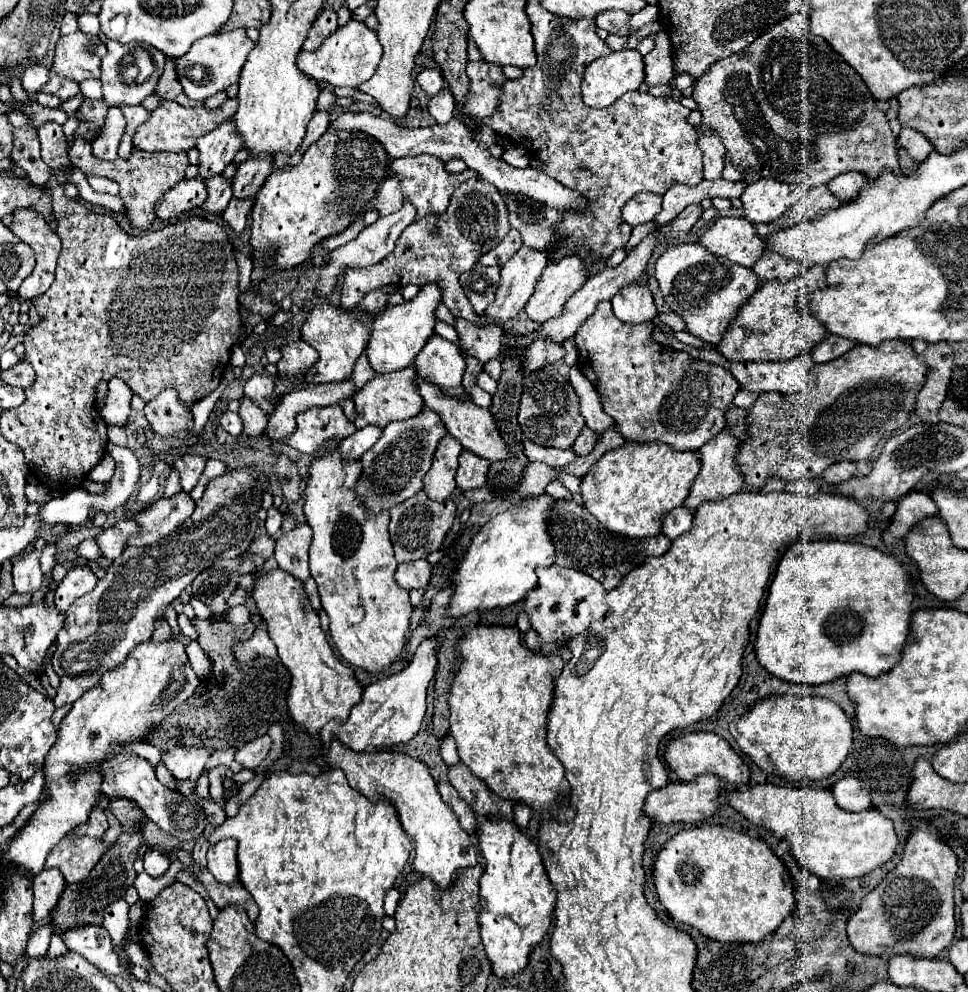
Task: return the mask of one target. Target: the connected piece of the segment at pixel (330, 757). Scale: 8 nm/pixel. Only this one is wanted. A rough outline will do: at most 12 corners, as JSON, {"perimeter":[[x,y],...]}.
{"perimeter":[[352,752],[330,768],[370,800],[390,800],[414,840],[414,870],[440,888],[478,864],[426,764]]}

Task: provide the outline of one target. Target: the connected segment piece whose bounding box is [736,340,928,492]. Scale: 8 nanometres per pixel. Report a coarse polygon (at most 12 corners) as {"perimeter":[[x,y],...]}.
{"perimeter":[[906,340],[760,394],[736,466],[748,492],[868,460],[914,412]]}

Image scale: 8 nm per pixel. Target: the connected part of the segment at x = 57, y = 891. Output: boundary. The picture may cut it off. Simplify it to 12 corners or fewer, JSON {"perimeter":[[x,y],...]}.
{"perimeter":[[42,870],[34,878],[32,920],[50,916],[64,878],[58,870]]}

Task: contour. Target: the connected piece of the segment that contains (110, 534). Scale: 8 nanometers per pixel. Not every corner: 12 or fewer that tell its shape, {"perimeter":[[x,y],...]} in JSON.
{"perimeter":[[122,520],[96,536],[102,558],[118,558],[136,522]]}

